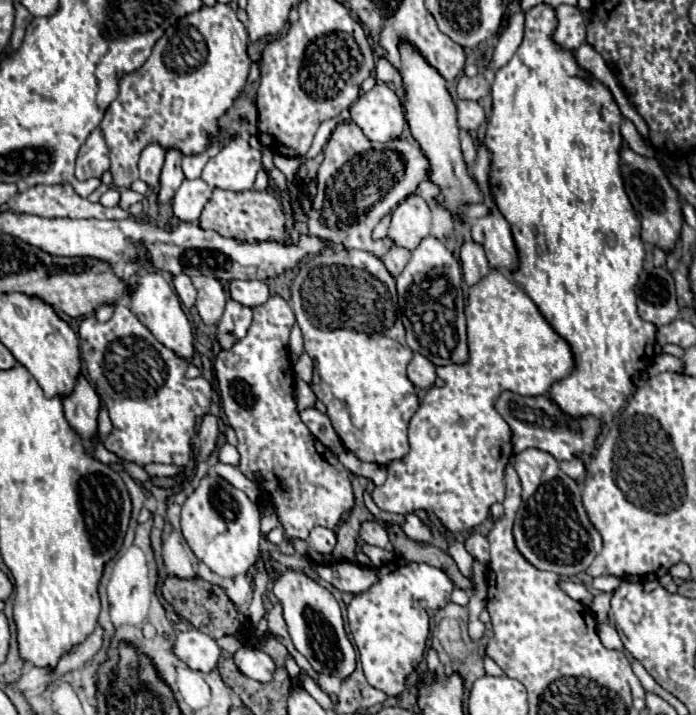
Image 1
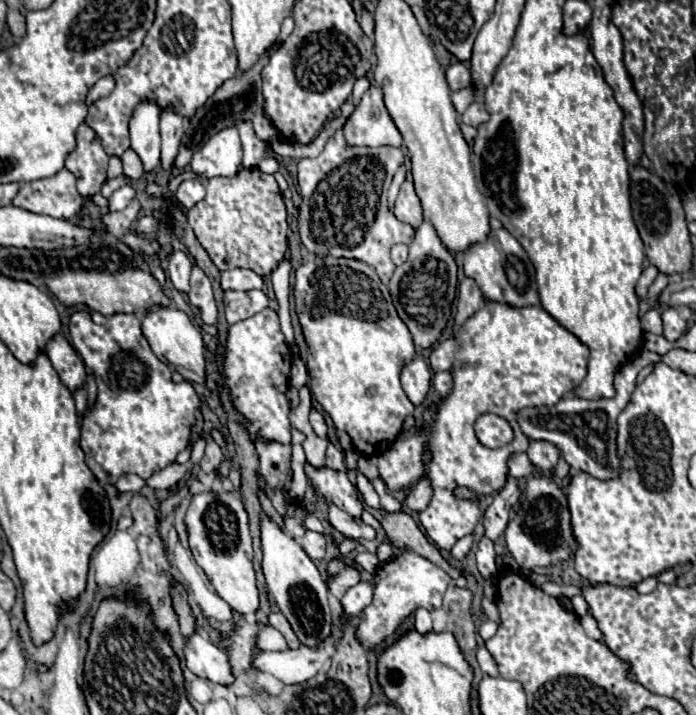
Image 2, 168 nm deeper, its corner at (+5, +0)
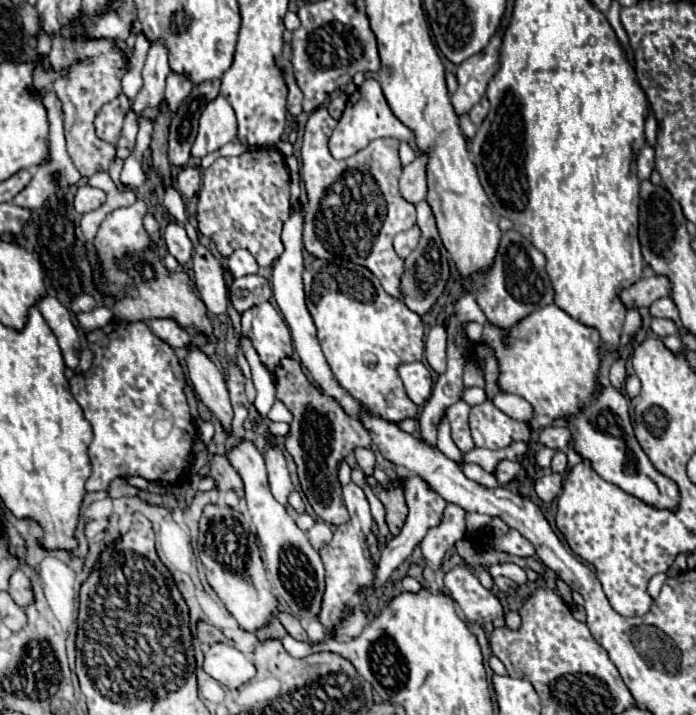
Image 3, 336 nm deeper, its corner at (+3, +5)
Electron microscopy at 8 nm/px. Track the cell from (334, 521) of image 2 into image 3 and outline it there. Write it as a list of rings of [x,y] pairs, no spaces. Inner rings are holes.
[[[285,357],[275,373],[277,373],[277,399],[281,399],[293,413],[291,433],[287,435],[285,449],[287,453],[291,453],[291,457],[297,463],[301,487],[317,517],[333,525],[349,523],[351,517],[343,503],[341,483],[337,479],[337,467],[345,459],[345,455],[351,453],[355,447],[371,449],[373,445],[371,435],[363,427],[363,423],[349,417],[333,397],[321,393],[307,381],[301,363],[297,359]]]

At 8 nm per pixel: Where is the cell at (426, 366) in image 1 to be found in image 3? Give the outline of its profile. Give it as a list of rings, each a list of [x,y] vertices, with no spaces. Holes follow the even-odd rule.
[[[415,361],[415,363],[401,365],[399,375],[403,379],[403,385],[405,385],[409,399],[417,405],[423,405],[429,399],[431,385],[433,385],[429,369],[421,361]]]

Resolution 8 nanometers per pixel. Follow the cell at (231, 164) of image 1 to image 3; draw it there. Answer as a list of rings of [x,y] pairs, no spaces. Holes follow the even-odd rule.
[[[217,97],[205,111],[201,113],[201,123],[199,123],[199,135],[193,143],[191,155],[193,157],[205,157],[207,153],[213,153],[221,149],[227,143],[237,141],[237,117],[231,105],[223,99]]]

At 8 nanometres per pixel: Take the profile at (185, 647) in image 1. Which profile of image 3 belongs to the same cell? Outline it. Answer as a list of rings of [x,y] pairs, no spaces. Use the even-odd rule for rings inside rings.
[[[213,643],[205,649],[203,671],[229,689],[247,683],[255,675],[253,663],[239,649],[227,643]]]

